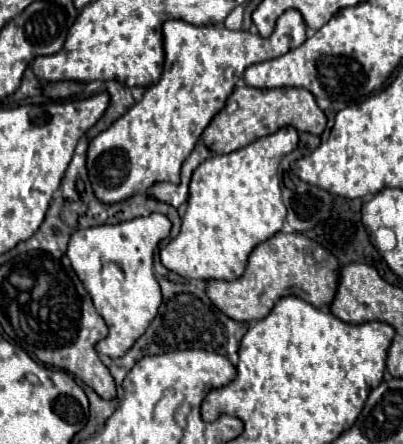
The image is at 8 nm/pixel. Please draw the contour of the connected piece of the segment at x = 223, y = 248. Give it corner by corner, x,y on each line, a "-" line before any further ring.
293,127
253,141
229,155
211,155
191,177
181,231
161,249
161,263
185,279
235,281
245,273
249,253
283,229
287,209
279,189
279,163
299,143

